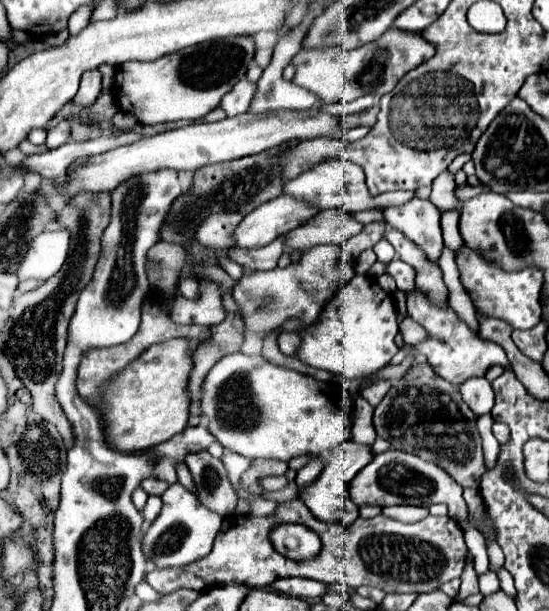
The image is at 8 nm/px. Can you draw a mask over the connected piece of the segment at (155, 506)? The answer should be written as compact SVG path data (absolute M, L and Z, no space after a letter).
M153 495L153 497L149 497L141 513L143 513L143 519L145 519L145 527L147 527L147 525L151 525L151 523L155 521L155 517L161 513L161 499L159 499L159 497L155 497L155 495Z

